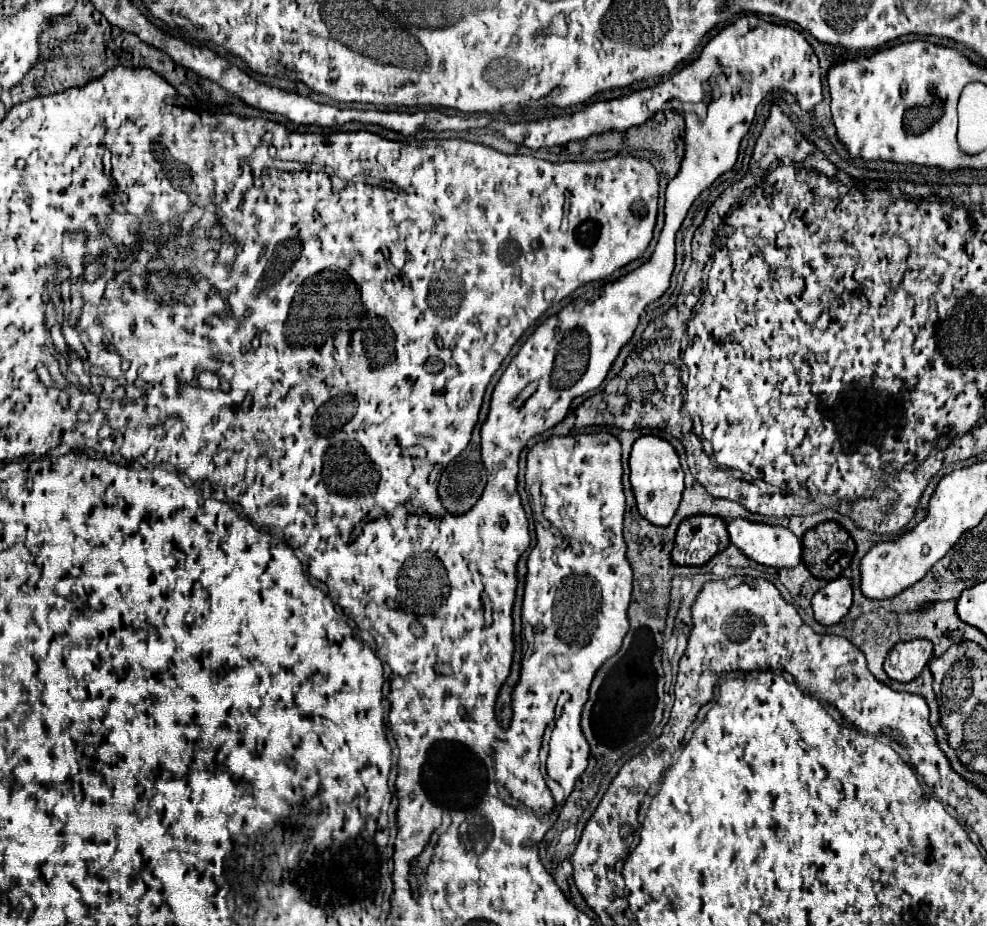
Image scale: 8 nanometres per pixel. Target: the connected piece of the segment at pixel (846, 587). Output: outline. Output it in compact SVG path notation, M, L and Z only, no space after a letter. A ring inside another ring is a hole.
M839 576L839 580L829 580L811 600L815 620L823 626L839 624L851 608L851 598L851 582L845 576Z

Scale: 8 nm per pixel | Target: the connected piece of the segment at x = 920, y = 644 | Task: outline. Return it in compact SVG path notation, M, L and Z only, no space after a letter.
M929 640L899 642L887 654L883 670L891 680L911 682L921 674L931 656L933 656L933 644Z

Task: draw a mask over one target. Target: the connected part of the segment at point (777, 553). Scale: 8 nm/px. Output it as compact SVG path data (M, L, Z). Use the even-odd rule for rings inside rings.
M735 518L727 524L731 542L751 560L775 568L795 568L801 564L799 538L783 528Z

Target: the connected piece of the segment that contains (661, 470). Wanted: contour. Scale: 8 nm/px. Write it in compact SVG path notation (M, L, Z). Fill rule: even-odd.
M641 436L633 444L629 466L633 496L637 500L639 514L655 526L667 526L677 512L683 492L683 468L679 464L675 448L667 440L661 440L657 436Z

